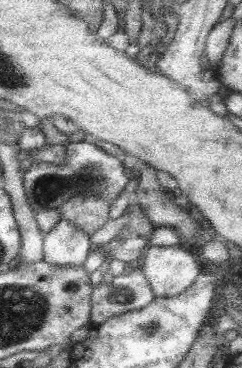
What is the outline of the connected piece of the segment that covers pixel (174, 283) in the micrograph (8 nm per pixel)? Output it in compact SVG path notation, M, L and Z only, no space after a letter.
M148 246L139 270L156 297L179 294L200 274L200 266L182 246Z

